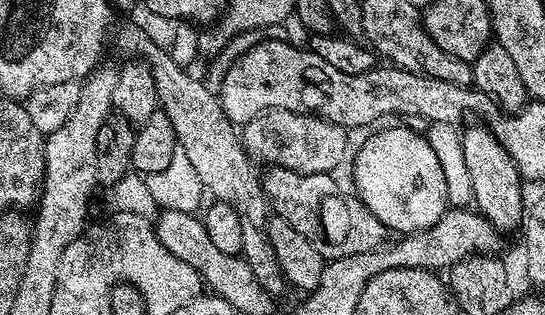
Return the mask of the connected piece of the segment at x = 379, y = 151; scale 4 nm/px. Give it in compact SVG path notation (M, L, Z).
M391 126L364 140L363 147L355 154L355 186L359 189L359 201L365 203L369 212L373 212L388 231L400 235L437 224L449 209L445 174L436 153L420 131L418 134L407 126Z

